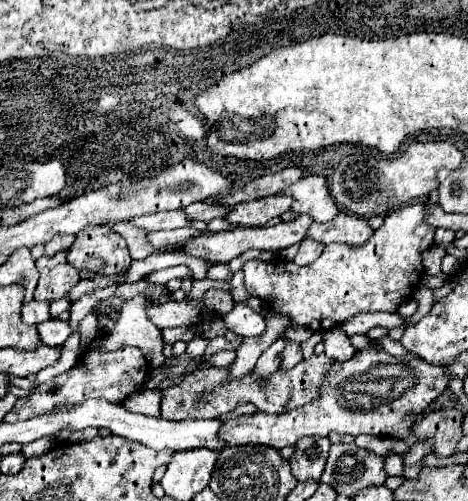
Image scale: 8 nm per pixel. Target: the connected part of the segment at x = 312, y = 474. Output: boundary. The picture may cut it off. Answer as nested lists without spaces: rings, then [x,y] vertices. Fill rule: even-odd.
[[[302,437],[296,443],[296,451],[288,459],[292,467],[292,475],[298,481],[320,479],[326,465],[328,449],[330,449],[330,441],[326,437]]]

